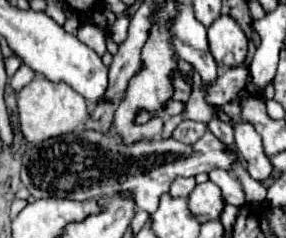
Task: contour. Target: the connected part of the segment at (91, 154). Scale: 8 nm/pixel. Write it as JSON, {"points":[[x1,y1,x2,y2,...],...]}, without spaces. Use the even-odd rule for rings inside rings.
{"points":[[78,130,54,136,26,150,22,158,20,178,34,198,70,198,84,202,92,198,124,194,130,196,140,210,154,214,158,210,160,198,170,192,170,186,176,178,192,178,212,168,232,168,246,192,248,206,260,208,264,204,266,188,252,180,247,169,240,163,239,153,228,152,210,130,206,130,194,146,180,144,174,138,136,140,128,146,120,136,96,130]]}

